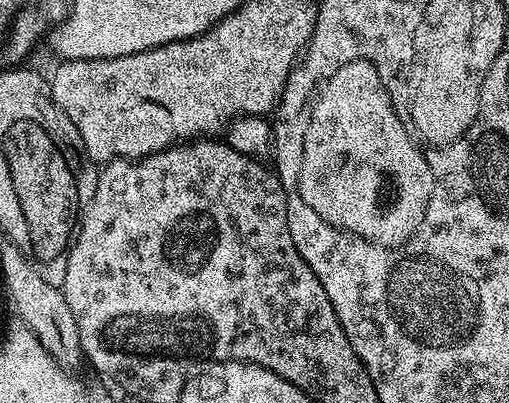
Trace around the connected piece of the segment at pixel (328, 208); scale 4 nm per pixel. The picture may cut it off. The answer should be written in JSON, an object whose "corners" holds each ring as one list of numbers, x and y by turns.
{"corners":[[353,60,323,85,310,115,298,191,302,199,331,226,357,234,375,245,395,248,415,233,432,193,432,169,405,128,389,99,388,89,371,61]]}

